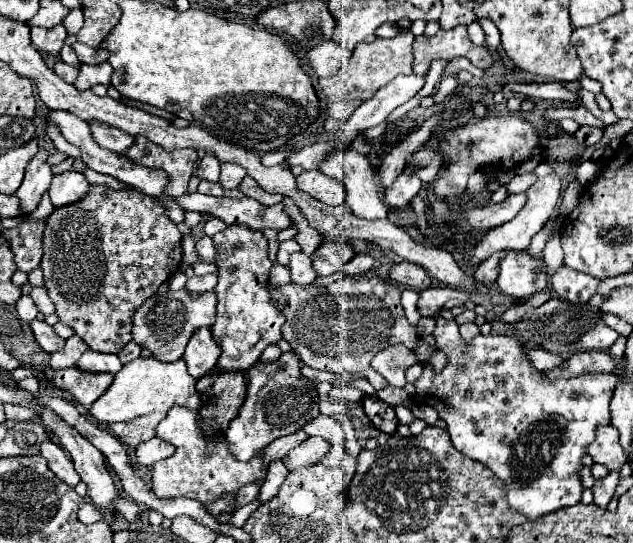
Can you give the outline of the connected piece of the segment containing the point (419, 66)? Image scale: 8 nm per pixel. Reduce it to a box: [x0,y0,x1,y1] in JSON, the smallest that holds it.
[414,27,494,75]

